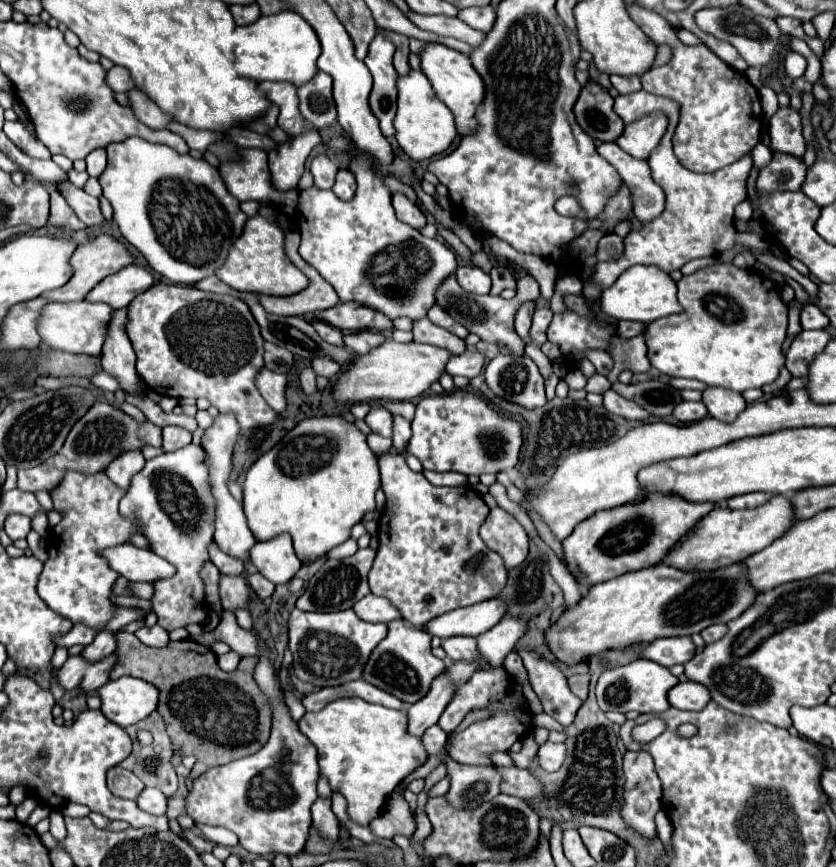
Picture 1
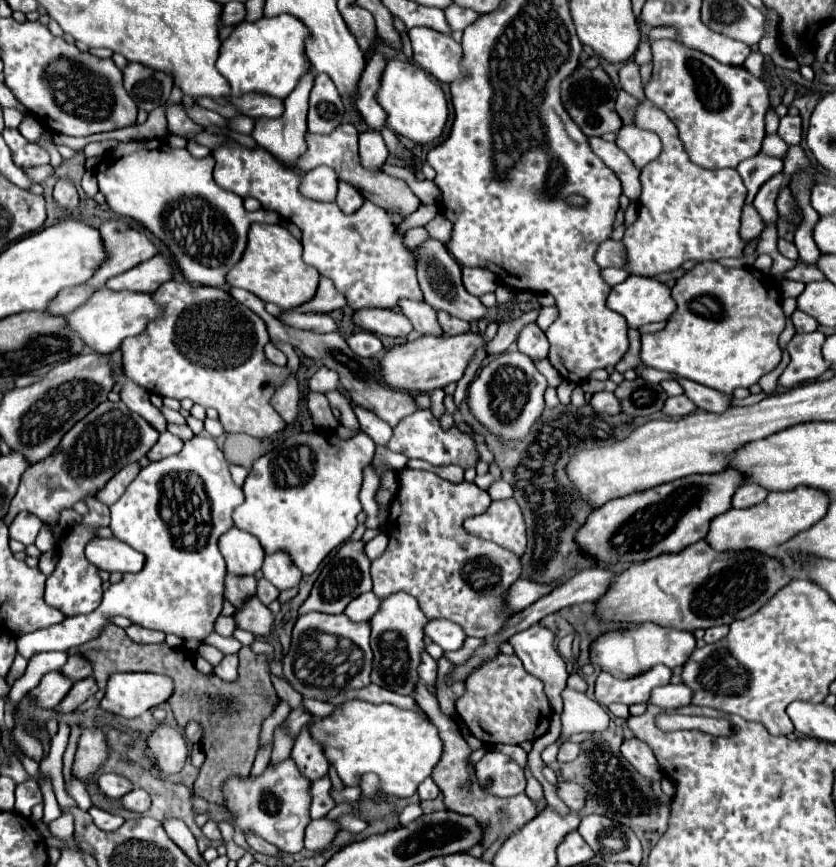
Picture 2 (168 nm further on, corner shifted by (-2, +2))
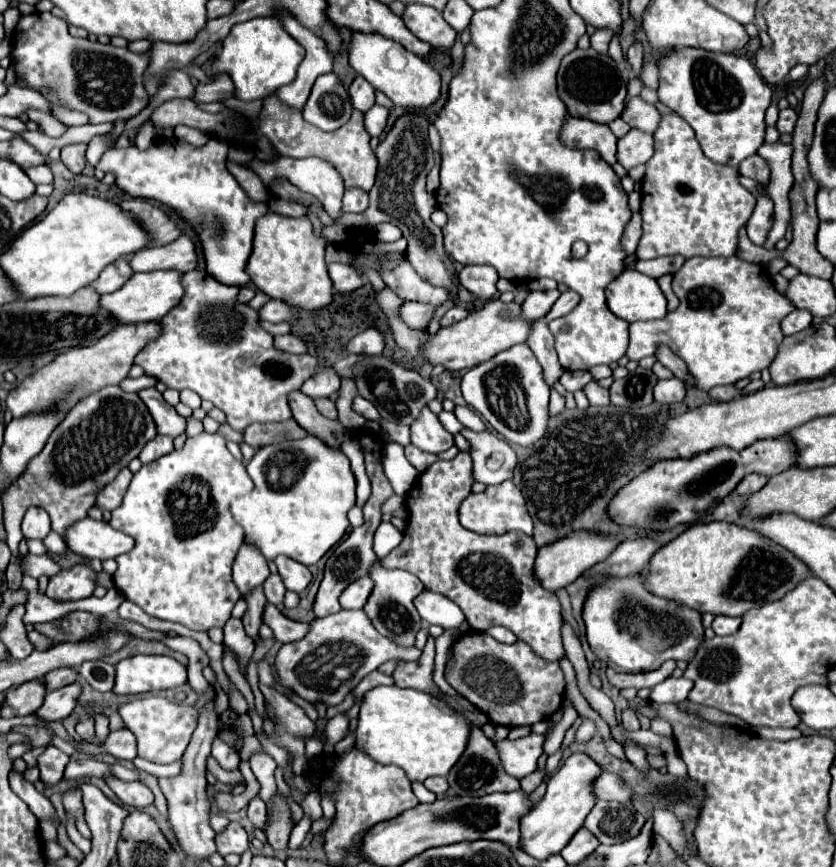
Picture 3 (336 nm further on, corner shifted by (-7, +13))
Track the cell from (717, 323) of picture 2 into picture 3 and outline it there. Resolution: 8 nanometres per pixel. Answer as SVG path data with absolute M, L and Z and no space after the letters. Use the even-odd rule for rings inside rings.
M692 257L686 259L680 271L674 273L672 289L676 291L680 305L670 311L660 321L632 323L630 325L630 345L626 357L630 361L640 361L646 355L654 355L660 343L668 345L680 359L686 361L688 373L694 379L694 385L702 391L710 391L716 385L734 385L736 381L748 377L754 371L766 369L774 355L776 347L784 339L780 333L780 321L792 311L790 301L780 295L772 281L768 279L766 267L742 261L740 257Z

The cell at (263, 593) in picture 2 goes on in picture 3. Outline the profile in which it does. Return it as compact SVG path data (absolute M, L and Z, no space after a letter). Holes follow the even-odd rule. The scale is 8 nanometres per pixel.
M270 575L268 581L264 583L264 593L266 593L266 599L268 603L272 605L280 605L284 601L284 593L286 593L286 587L282 583L282 579L278 575Z

